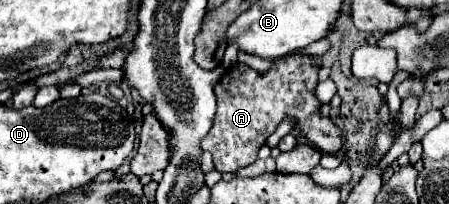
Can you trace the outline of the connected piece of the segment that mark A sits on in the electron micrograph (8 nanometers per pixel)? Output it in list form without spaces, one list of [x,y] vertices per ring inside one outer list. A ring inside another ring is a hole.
[[[284,56],[274,60],[268,72],[256,72],[250,66],[234,64],[226,70],[224,78],[216,86],[218,112],[216,120],[202,140],[202,150],[212,152],[214,166],[218,172],[236,172],[248,164],[256,162],[258,148],[274,132],[284,116],[294,116],[298,128],[316,148],[336,154],[342,148],[342,134],[332,124],[332,120],[318,114],[320,102],[314,98],[314,88],[318,84],[318,64],[310,56]]]

